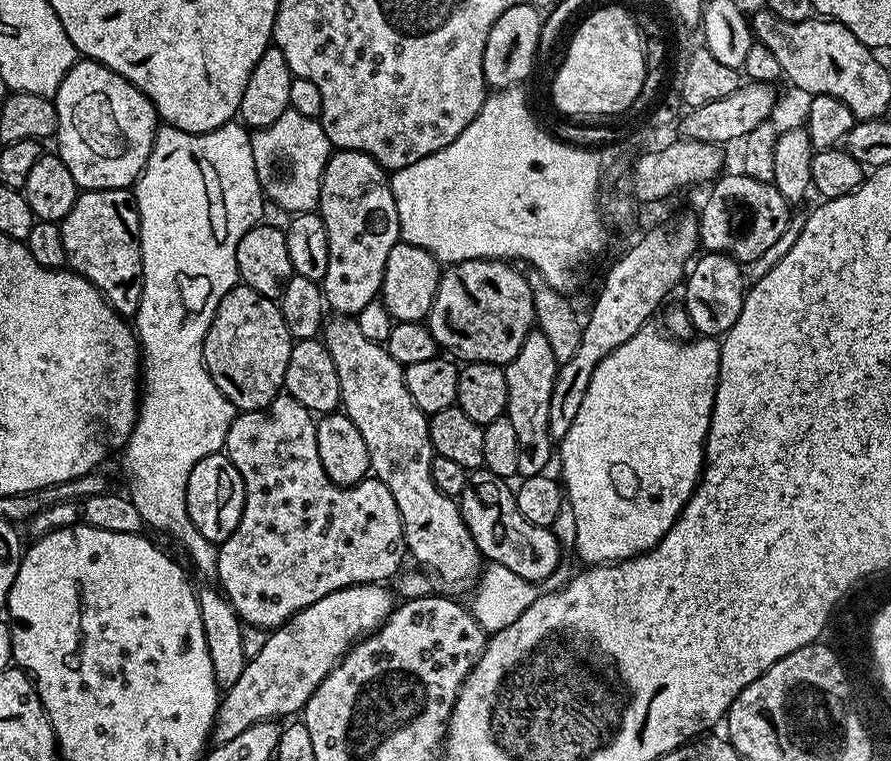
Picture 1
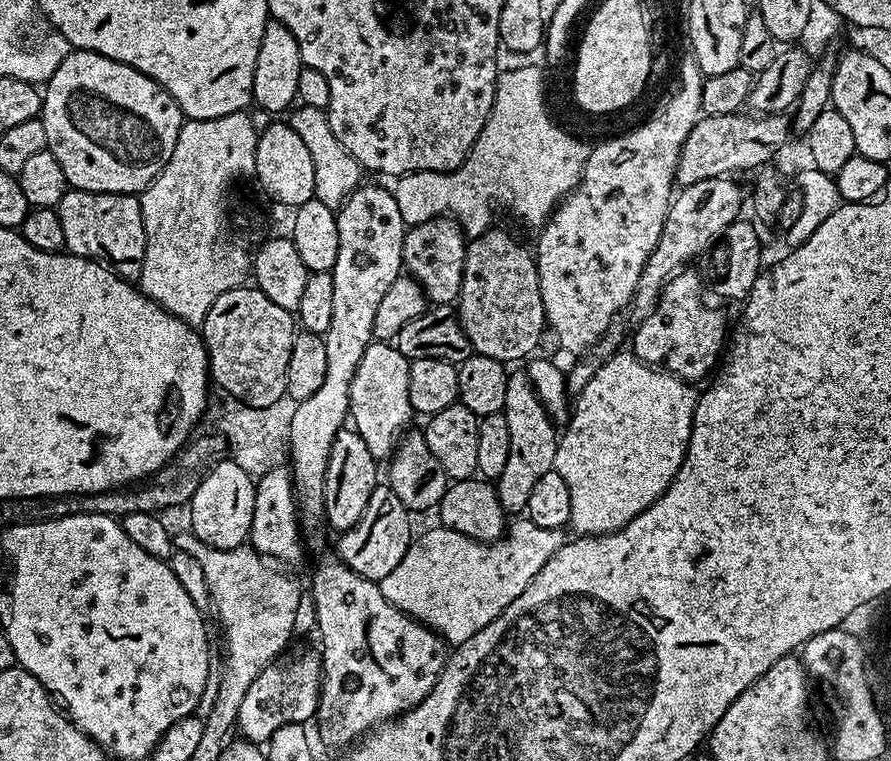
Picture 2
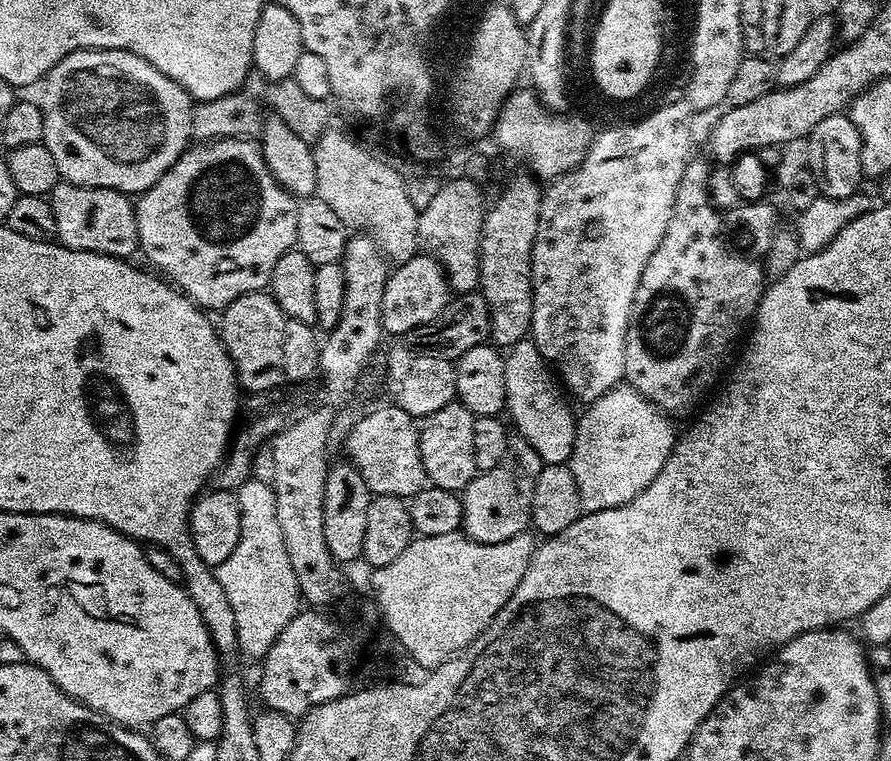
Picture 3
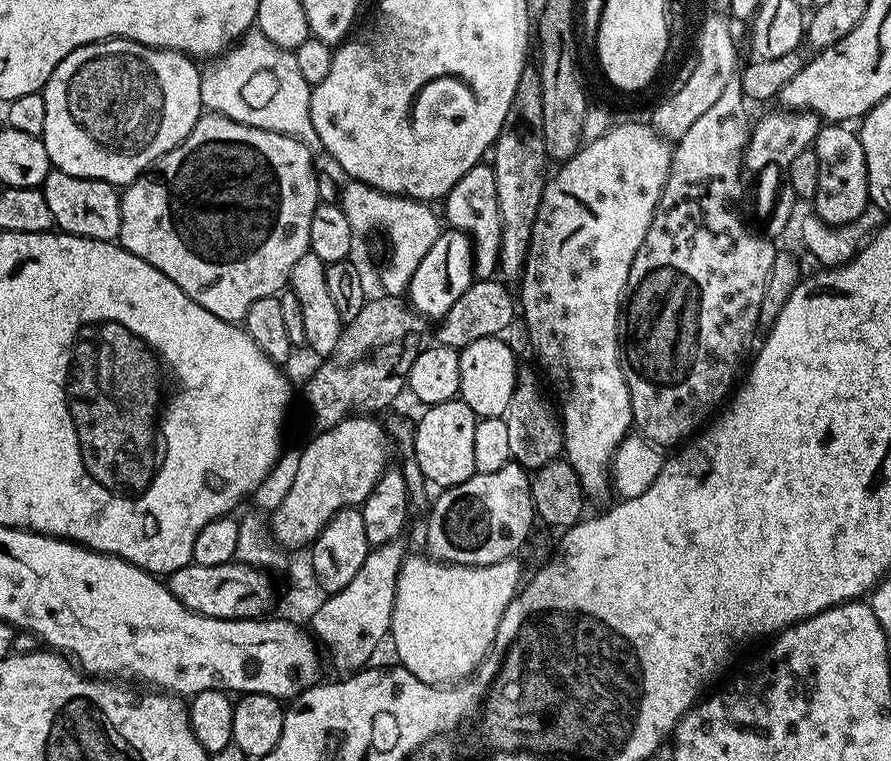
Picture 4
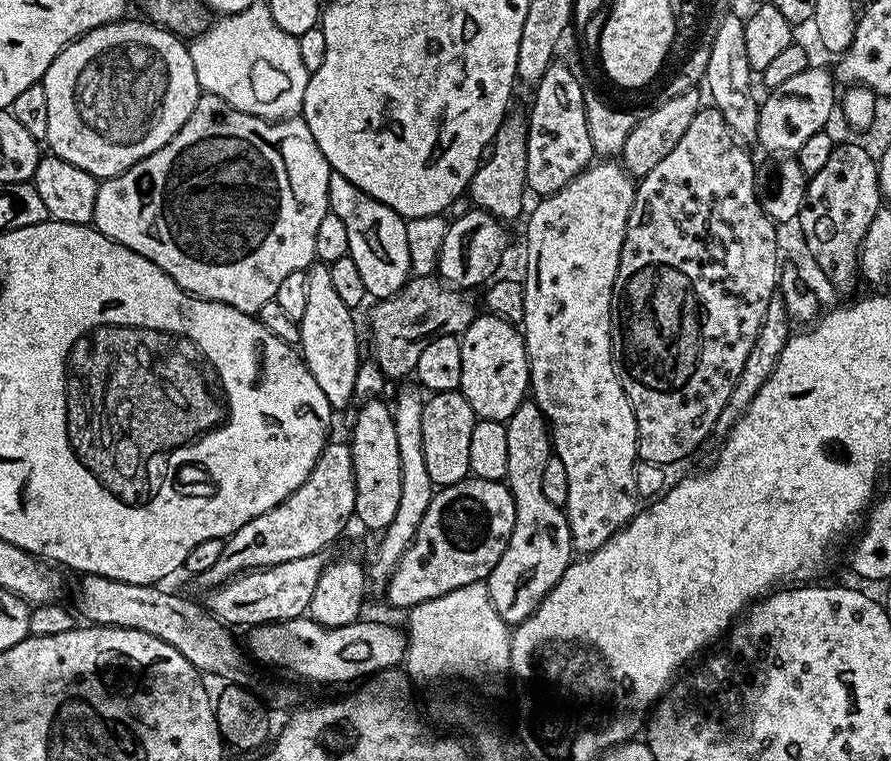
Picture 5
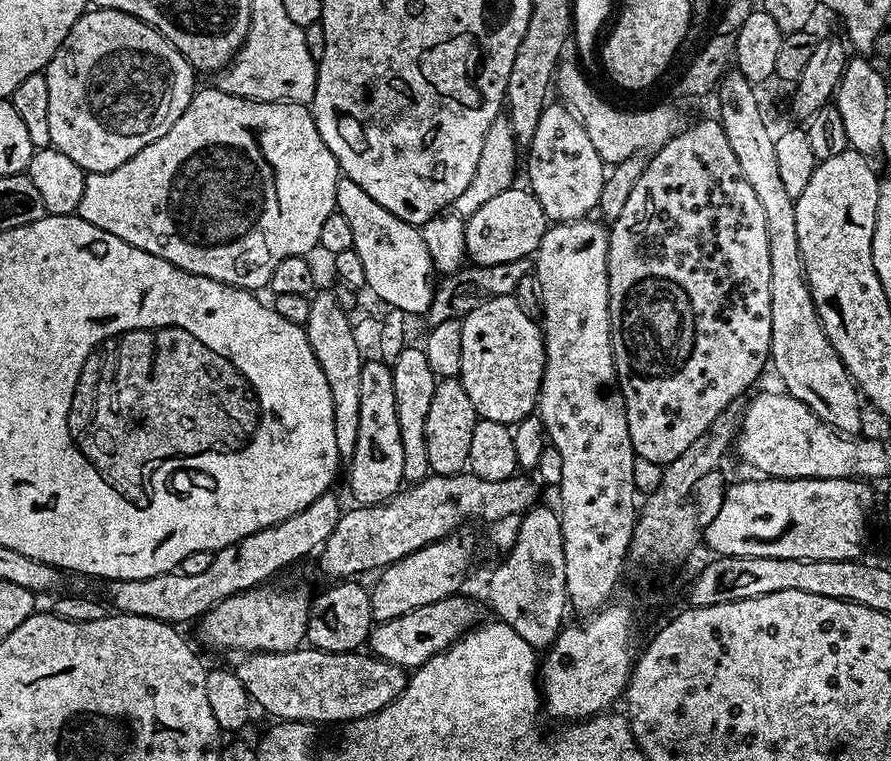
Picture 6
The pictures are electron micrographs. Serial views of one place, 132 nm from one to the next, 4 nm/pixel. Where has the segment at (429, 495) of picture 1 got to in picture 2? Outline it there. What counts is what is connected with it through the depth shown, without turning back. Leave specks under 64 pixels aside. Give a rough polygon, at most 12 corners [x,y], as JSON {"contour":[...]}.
{"contour":[[373,342],[350,382],[351,427],[384,462],[414,419],[410,361]]}

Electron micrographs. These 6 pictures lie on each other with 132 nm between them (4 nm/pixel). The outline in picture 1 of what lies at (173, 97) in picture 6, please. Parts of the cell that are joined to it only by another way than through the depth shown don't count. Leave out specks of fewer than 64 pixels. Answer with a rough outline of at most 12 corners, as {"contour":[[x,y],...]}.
{"contour":[[99,60],[54,103],[77,189],[131,189],[156,141],[150,98]]}

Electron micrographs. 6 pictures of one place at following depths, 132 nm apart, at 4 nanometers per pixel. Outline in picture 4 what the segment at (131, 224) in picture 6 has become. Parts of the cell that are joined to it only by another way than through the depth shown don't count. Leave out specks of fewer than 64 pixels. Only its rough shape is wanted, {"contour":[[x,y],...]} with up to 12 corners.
{"contour":[[201,115],[120,192],[120,247],[243,321],[285,291],[314,154]]}

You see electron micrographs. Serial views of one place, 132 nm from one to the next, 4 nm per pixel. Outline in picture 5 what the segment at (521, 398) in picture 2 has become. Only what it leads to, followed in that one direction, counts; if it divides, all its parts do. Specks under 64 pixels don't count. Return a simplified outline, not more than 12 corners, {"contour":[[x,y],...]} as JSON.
{"contour":[[504,480],[433,491],[386,585],[410,610],[487,581],[514,530]]}

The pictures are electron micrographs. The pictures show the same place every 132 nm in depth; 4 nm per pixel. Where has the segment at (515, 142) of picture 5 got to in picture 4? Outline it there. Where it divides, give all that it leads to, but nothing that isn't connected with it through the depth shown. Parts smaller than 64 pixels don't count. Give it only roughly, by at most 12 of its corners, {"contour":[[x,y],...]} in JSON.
{"contour":[[491,163],[444,195],[449,229],[472,239],[477,280],[500,266],[502,220]]}

